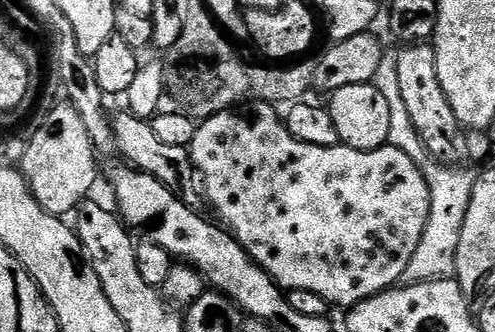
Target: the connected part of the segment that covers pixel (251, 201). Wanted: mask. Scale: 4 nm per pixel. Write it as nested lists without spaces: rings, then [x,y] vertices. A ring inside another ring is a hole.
[[[264,109],[261,115],[232,115],[231,110],[219,111],[209,119],[203,120],[194,133],[191,145],[192,163],[199,178],[204,178],[202,191],[206,203],[216,210],[221,224],[250,253],[250,257],[265,271],[277,285],[288,291],[313,291],[318,293],[330,305],[336,303],[343,309],[357,307],[362,301],[393,290],[403,280],[406,265],[410,265],[410,257],[414,257],[414,249],[418,249],[418,241],[422,241],[422,233],[426,233],[426,221],[430,217],[430,189],[426,185],[426,177],[418,169],[416,162],[398,145],[385,145],[373,151],[359,151],[353,147],[323,147],[322,145],[306,145],[306,141],[298,141],[290,133],[287,122],[281,112],[276,109]]]

